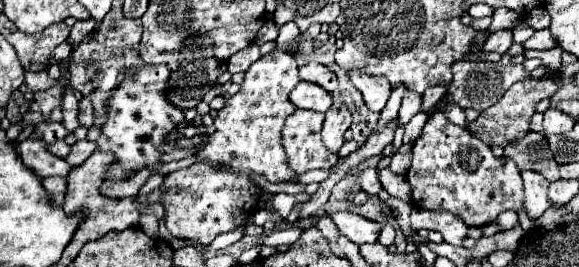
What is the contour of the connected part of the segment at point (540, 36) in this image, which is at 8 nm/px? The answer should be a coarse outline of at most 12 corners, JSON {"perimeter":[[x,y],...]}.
{"perimeter":[[549,29],[535,31],[525,43],[527,49],[551,49],[555,37]]}

